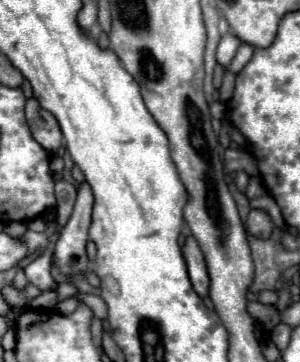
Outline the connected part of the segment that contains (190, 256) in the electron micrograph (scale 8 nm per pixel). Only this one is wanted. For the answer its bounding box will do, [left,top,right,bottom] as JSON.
[182,236,210,298]

